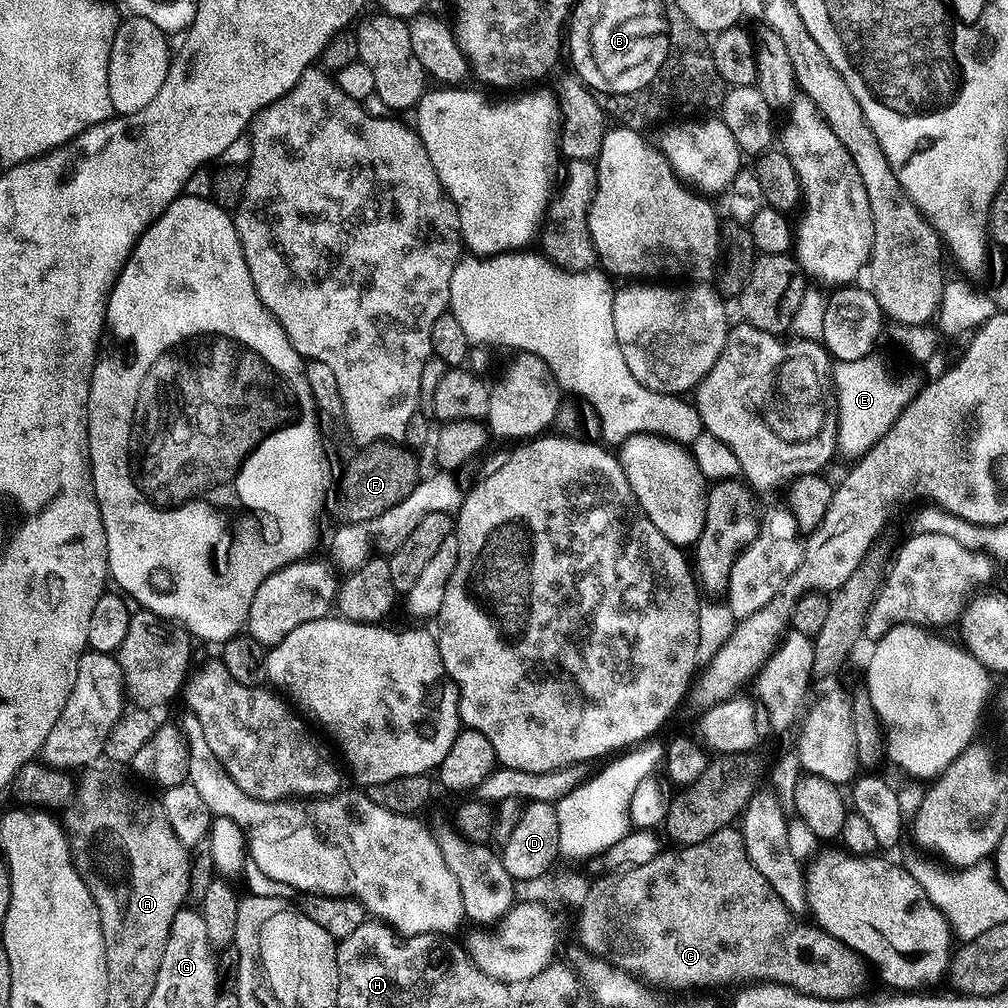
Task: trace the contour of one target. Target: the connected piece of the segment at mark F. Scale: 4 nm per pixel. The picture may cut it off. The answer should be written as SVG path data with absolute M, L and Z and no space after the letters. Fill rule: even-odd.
M396 442L369 444L359 449L360 453L349 462L340 476L340 485L335 485L336 501L332 504L332 512L340 524L357 524L378 518L378 514L386 514L390 506L402 502L410 490L422 479L422 472L407 447Z

